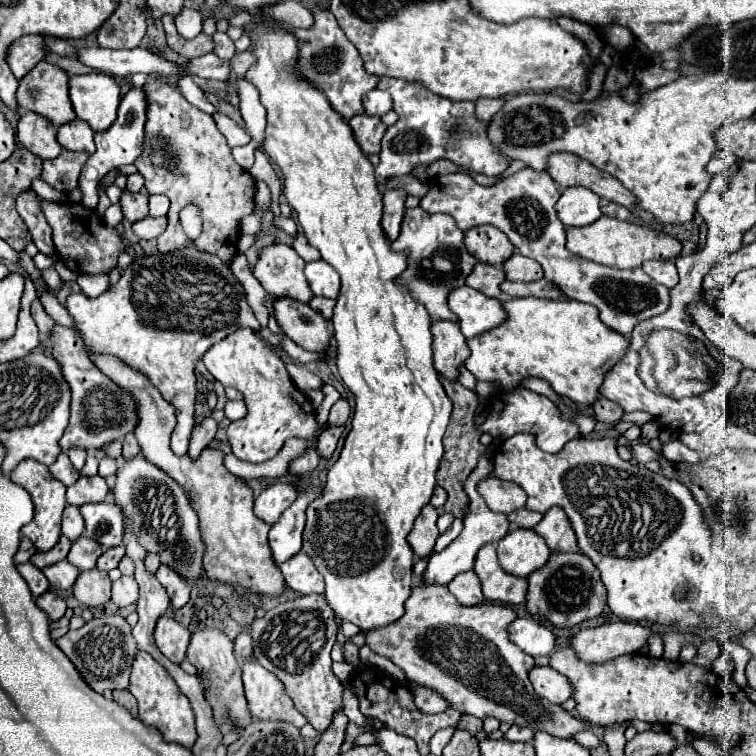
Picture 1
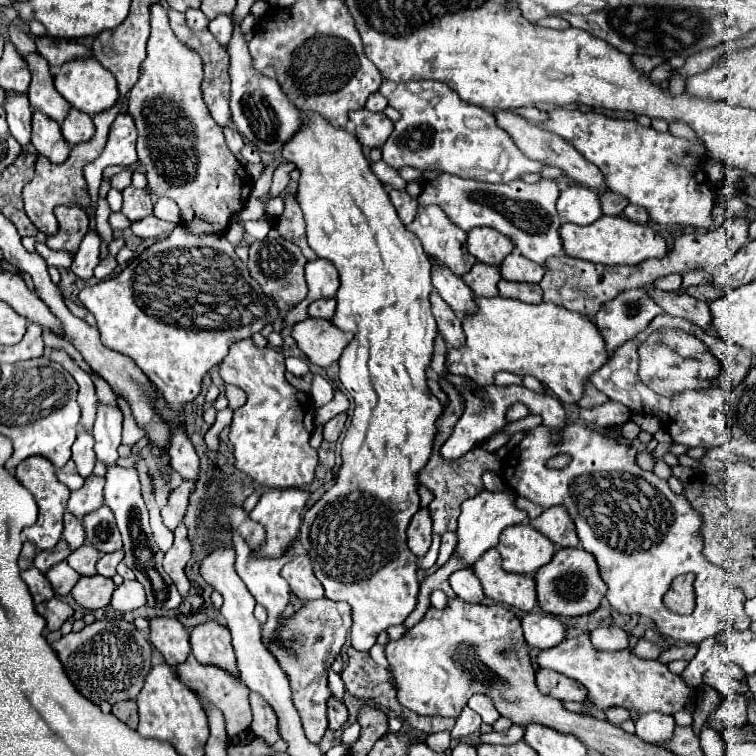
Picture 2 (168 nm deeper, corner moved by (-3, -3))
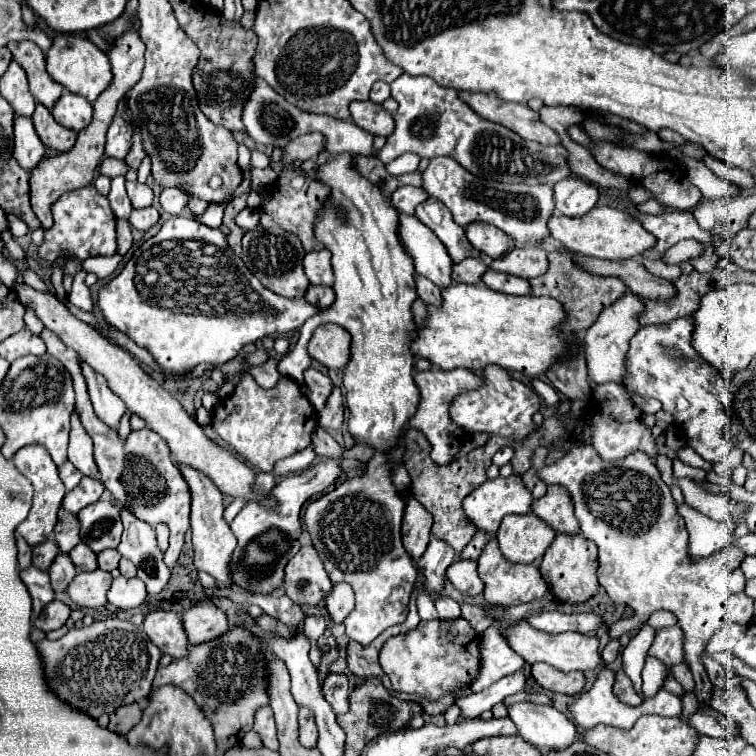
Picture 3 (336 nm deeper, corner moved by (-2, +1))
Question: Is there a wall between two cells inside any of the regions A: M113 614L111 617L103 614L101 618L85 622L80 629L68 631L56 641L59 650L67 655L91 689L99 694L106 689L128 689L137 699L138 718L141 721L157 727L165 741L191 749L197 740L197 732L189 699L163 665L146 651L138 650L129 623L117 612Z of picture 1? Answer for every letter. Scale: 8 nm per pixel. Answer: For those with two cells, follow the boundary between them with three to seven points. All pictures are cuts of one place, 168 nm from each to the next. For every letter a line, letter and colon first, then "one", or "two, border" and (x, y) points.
A: two, border (138, 650), (134, 654), (134, 659), (131, 663), (128, 688)

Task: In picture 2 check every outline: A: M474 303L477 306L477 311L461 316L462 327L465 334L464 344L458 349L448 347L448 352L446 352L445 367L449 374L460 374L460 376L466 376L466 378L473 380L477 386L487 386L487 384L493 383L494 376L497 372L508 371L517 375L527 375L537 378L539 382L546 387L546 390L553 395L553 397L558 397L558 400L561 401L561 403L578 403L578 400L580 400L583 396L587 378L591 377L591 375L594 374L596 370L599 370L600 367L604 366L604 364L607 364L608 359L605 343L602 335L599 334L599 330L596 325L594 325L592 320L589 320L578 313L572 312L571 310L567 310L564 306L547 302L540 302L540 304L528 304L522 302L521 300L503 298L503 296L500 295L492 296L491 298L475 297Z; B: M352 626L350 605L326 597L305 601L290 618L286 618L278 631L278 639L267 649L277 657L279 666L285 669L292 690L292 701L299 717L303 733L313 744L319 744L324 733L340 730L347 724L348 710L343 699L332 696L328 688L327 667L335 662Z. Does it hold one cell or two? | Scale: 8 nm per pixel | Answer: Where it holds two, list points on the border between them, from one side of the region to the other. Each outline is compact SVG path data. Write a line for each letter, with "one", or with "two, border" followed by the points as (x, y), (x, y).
A: one
B: two, border (332, 696), (326, 701), (326, 717), (329, 727)

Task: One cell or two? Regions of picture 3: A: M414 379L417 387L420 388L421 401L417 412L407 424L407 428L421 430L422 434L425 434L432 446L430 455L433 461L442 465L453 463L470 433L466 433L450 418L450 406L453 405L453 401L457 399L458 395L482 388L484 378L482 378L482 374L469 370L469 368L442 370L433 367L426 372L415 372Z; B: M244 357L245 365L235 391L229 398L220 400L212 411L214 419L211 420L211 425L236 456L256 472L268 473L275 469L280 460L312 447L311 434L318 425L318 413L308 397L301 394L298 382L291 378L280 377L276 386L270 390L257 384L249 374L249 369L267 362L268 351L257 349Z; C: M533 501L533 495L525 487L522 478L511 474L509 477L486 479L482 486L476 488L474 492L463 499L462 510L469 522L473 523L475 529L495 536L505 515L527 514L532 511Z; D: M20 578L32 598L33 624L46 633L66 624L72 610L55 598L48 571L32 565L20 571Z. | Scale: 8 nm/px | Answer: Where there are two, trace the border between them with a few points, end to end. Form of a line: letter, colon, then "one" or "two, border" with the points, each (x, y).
A: one
B: one
C: one
D: two, border (55, 598), (43, 608), (33, 618)

